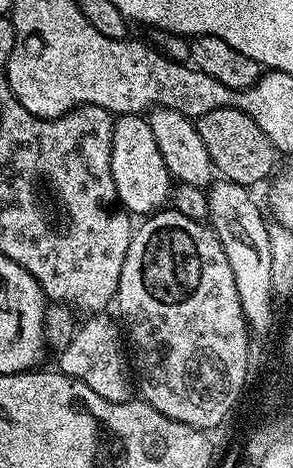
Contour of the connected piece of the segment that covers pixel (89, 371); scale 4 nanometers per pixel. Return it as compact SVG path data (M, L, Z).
M94 313L90 315L79 328L72 333L69 346L58 355L58 371L75 380L83 381L95 394L100 394L106 401L121 402L132 399L135 386L133 377L133 364L127 349L124 331L120 323L110 317L108 313Z

